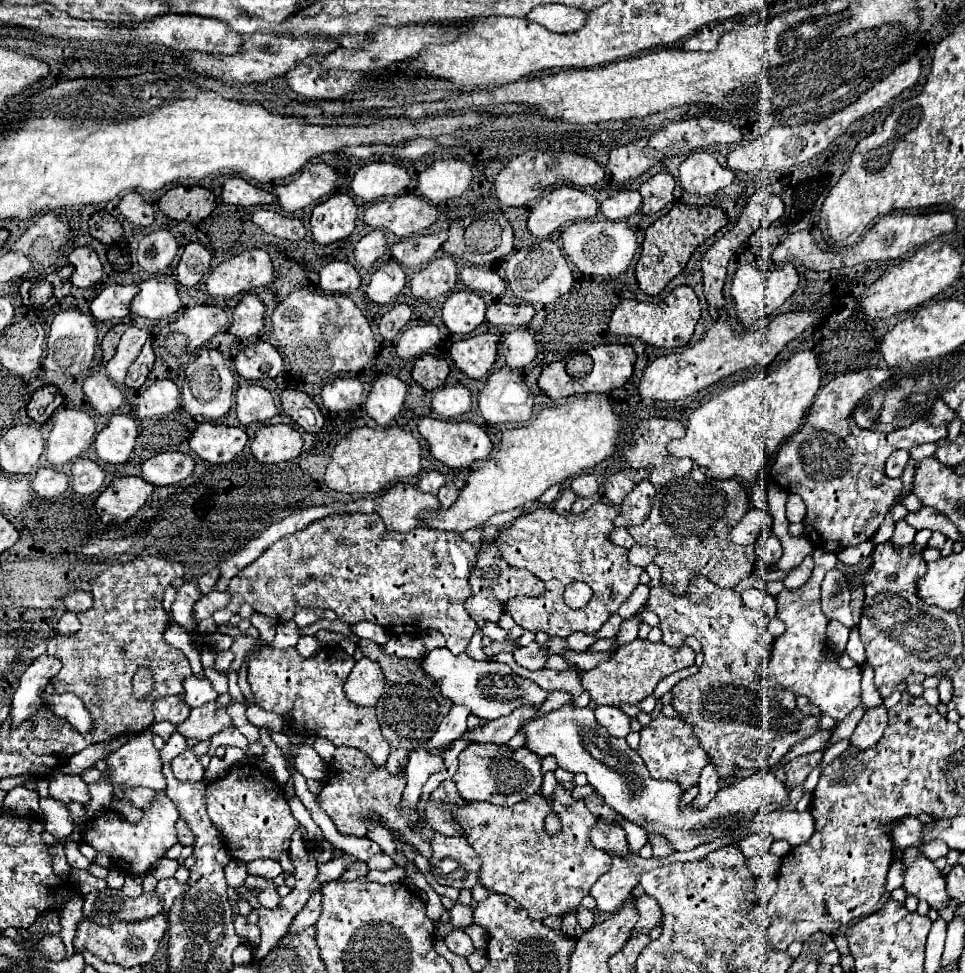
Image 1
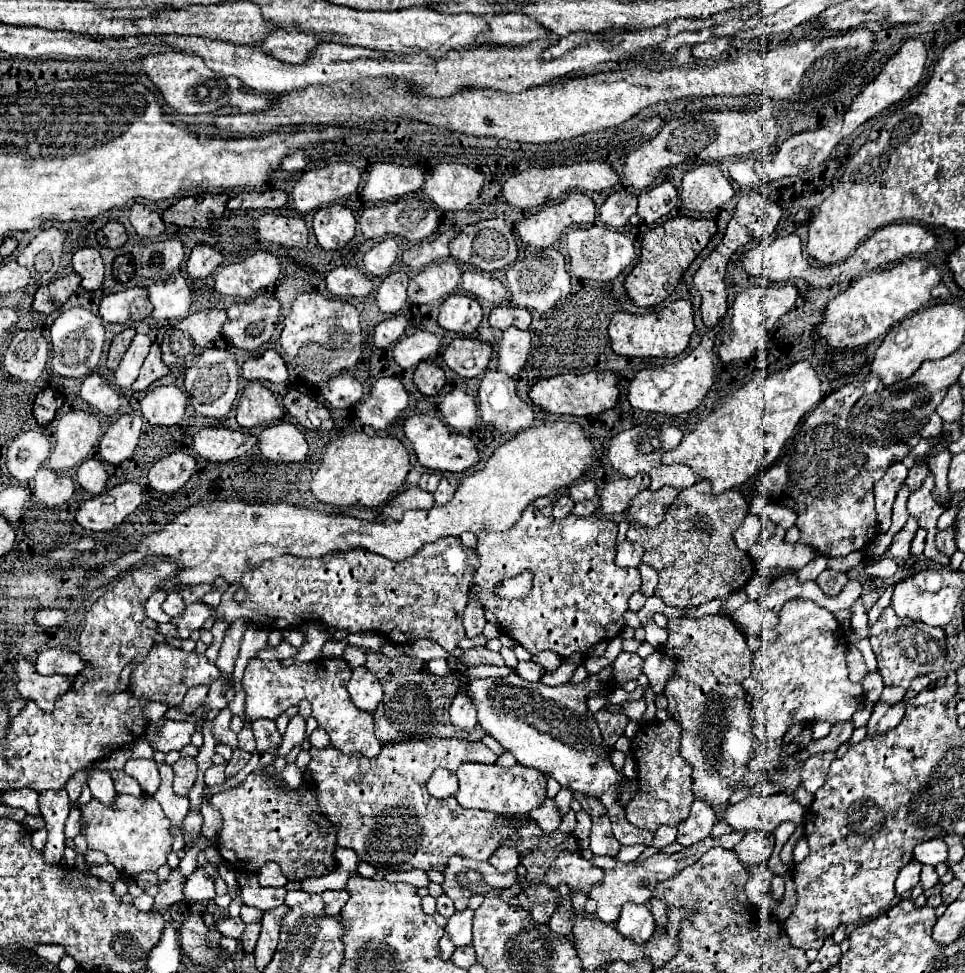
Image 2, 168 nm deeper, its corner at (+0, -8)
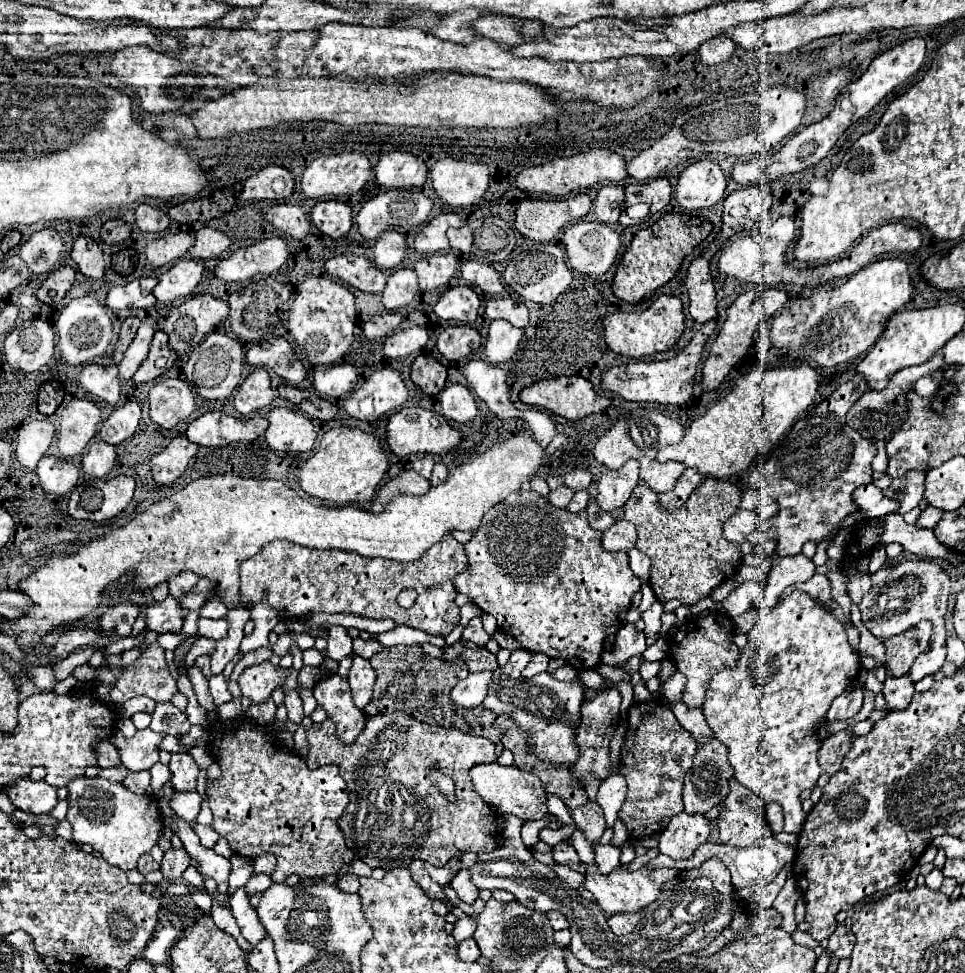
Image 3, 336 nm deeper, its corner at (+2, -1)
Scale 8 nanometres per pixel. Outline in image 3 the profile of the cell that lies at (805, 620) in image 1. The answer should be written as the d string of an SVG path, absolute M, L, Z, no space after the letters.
M800 590L788 594L766 616L758 618L746 636L748 642L740 650L738 664L712 676L702 710L714 736L728 746L728 762L736 770L734 778L756 792L764 802L778 802L784 812L784 832L798 834L806 818L800 804L800 792L816 786L816 780L822 774L816 758L821 741L810 734L814 733L816 722L826 718L832 700L856 682L860 658L848 644L844 624L836 620L824 604Z

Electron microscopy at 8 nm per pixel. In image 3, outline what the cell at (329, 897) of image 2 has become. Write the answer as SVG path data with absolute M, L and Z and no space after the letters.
M346 874L342 880L338 880L336 886L338 886L342 892L346 892L346 894L356 894L358 888L360 888L360 882L358 882L358 876Z

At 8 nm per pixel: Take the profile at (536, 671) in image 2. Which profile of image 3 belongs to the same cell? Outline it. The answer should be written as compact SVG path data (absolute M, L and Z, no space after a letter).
M534 654L532 660L528 662L528 666L522 670L522 676L524 678L530 678L530 676L536 676L540 672L546 672L548 662L550 662L550 658L546 654Z

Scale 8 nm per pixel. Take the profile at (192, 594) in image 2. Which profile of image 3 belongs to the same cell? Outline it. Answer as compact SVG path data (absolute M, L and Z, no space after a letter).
M182 572L168 582L168 588L174 598L182 598L196 586L196 582L198 582L198 576L194 572Z

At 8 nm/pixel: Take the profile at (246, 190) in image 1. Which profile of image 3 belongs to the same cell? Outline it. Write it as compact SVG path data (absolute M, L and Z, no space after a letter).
M268 166L264 172L250 176L244 182L240 200L284 200L294 190L292 174L282 166Z

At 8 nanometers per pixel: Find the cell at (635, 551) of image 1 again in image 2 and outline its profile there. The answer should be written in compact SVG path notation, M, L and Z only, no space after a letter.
M618 543L616 565L618 567L638 567L642 563L642 547L638 543Z

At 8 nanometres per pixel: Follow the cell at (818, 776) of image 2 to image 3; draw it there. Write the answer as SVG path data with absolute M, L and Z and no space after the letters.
M842 730L842 732L828 736L822 742L822 746L818 750L818 762L824 768L824 772L828 772L826 776L832 776L840 768L842 756L846 756L846 752L850 748L850 740L852 740L852 736Z

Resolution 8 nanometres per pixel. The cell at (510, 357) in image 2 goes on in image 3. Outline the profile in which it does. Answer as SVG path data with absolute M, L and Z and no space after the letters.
M494 320L490 324L488 338L486 338L486 358L488 358L488 362L492 362L492 364L508 362L518 350L522 334L524 334L522 328L516 328L506 320Z

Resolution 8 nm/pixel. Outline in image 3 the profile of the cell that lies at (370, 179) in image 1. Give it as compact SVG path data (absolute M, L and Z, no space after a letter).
M388 152L378 160L374 168L376 184L384 188L422 186L428 178L426 174L426 164L418 156L408 152Z

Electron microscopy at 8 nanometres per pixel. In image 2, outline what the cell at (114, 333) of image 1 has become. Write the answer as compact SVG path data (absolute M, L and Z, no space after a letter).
M124 329L122 333L118 333L118 335L114 337L114 341L112 341L112 345L110 345L110 351L108 351L108 369L110 369L110 371L116 371L116 369L118 369L118 365L120 365L120 361L122 361L124 353L126 353L126 349L128 349L130 343L132 343L134 333L136 333L134 329Z

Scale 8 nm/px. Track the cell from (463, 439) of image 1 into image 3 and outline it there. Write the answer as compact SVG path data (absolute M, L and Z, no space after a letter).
M420 406L402 408L400 412L392 414L390 422L388 422L388 444L390 444L390 450L400 458L412 456L412 454L446 456L446 454L454 452L460 446L460 442L462 442L460 430L452 428L448 424L448 420L444 416L440 416L438 412L424 410Z

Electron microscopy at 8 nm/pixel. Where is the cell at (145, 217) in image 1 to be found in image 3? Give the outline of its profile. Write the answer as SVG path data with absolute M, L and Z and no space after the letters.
M140 204L136 208L136 224L142 232L164 232L170 224L170 218L160 208L150 204Z

